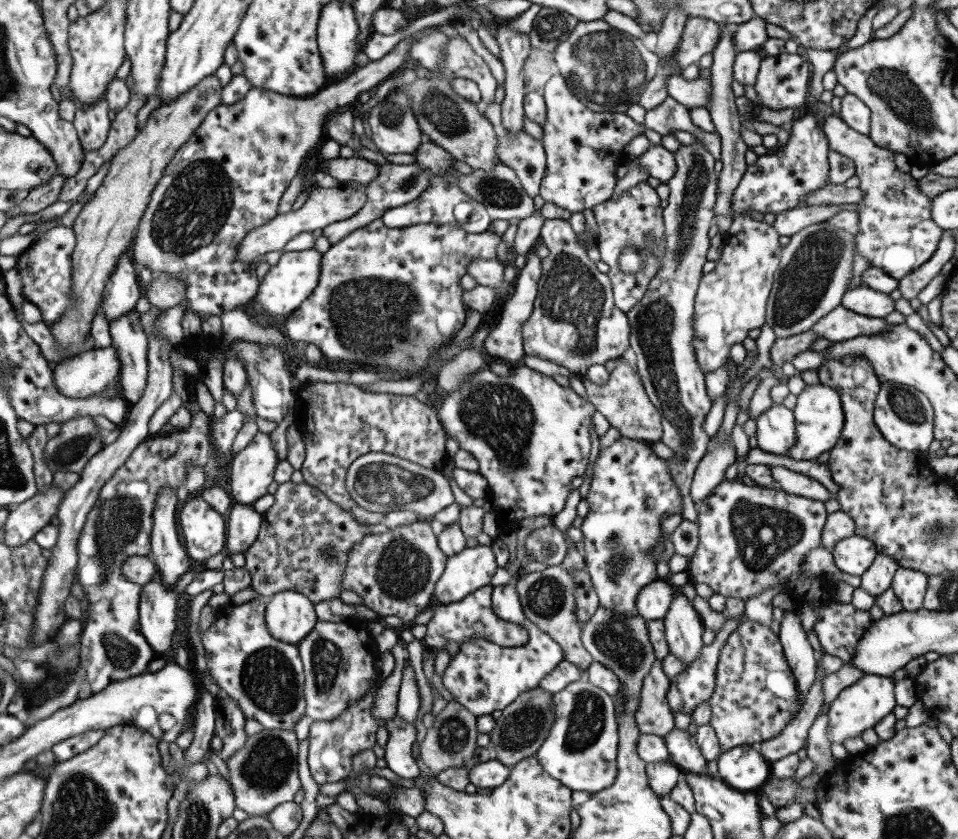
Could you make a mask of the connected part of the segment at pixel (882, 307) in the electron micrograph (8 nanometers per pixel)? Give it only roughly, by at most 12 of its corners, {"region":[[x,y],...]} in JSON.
{"region":[[865,285],[846,290],[840,305],[882,319],[894,310],[888,294]]}

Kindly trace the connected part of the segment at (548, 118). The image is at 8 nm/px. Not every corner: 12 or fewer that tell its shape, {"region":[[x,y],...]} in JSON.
{"region":[[559,74],[539,94],[538,196],[571,213],[611,199],[619,157],[645,134],[588,110]]}

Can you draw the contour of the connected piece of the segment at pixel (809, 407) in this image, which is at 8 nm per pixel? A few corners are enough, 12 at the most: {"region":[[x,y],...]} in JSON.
{"region":[[804,385],[792,415],[786,456],[814,460],[837,442],[844,420],[839,395]]}

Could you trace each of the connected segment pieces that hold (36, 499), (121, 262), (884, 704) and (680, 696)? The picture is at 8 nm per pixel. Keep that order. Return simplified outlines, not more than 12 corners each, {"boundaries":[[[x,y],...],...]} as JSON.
{"boundaries":[[[51,486],[6,516],[3,544],[21,546],[57,512],[65,492]],[[128,248],[102,292],[108,324],[132,311],[142,295]],[[865,675],[828,707],[828,743],[873,728],[895,706],[893,678]],[[725,617],[712,643],[669,681],[671,712],[690,715],[711,697],[720,648],[745,619]]]}

